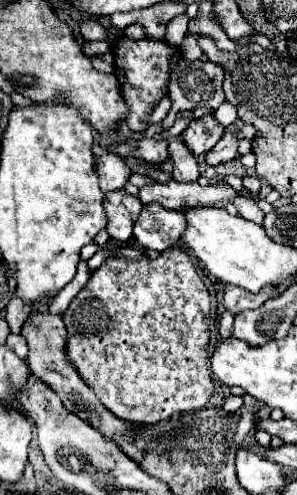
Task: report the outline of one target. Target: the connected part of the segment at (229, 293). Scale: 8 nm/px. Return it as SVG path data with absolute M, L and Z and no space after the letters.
M225 286L225 308L231 310L233 314L239 314L243 310L255 310L257 306L261 306L267 298L271 298L275 294L275 290L269 290L265 288L263 292L259 294L251 294L247 290L241 290L237 286Z

